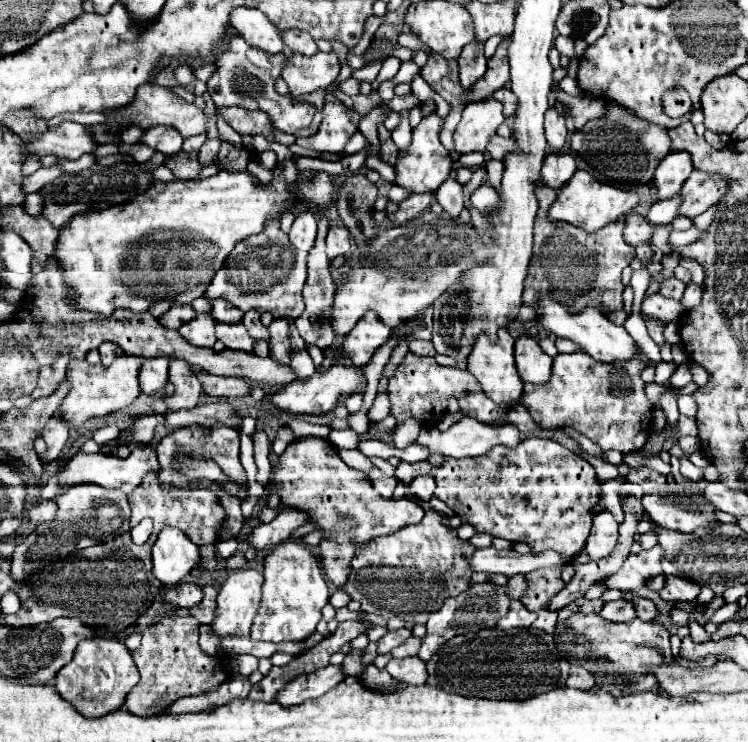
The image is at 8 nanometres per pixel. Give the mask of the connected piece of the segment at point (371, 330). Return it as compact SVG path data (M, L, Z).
M368 313L362 319L358 319L356 327L346 335L342 343L344 355L350 359L350 363L368 363L372 353L384 345L392 335L392 329L378 319L378 315Z

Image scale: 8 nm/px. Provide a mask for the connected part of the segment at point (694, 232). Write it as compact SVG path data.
M692 225L690 229L686 229L686 231L672 231L670 233L670 239L668 239L668 243L670 245L688 245L688 243L694 243L696 239L702 239L706 235L706 229L698 229L696 225Z

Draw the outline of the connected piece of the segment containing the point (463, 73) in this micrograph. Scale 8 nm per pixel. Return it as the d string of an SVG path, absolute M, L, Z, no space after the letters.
M476 41L464 47L462 55L458 57L460 65L460 83L464 89L470 89L484 73L486 73L486 57L484 57L484 43Z

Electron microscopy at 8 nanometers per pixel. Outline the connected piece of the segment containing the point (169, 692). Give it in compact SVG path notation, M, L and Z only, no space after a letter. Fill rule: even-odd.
M192 615L164 617L150 625L142 633L142 645L132 651L132 659L140 671L140 681L128 693L126 707L130 713L140 717L158 715L168 707L168 703L186 695L202 695L228 679L226 669L200 649L198 621Z

